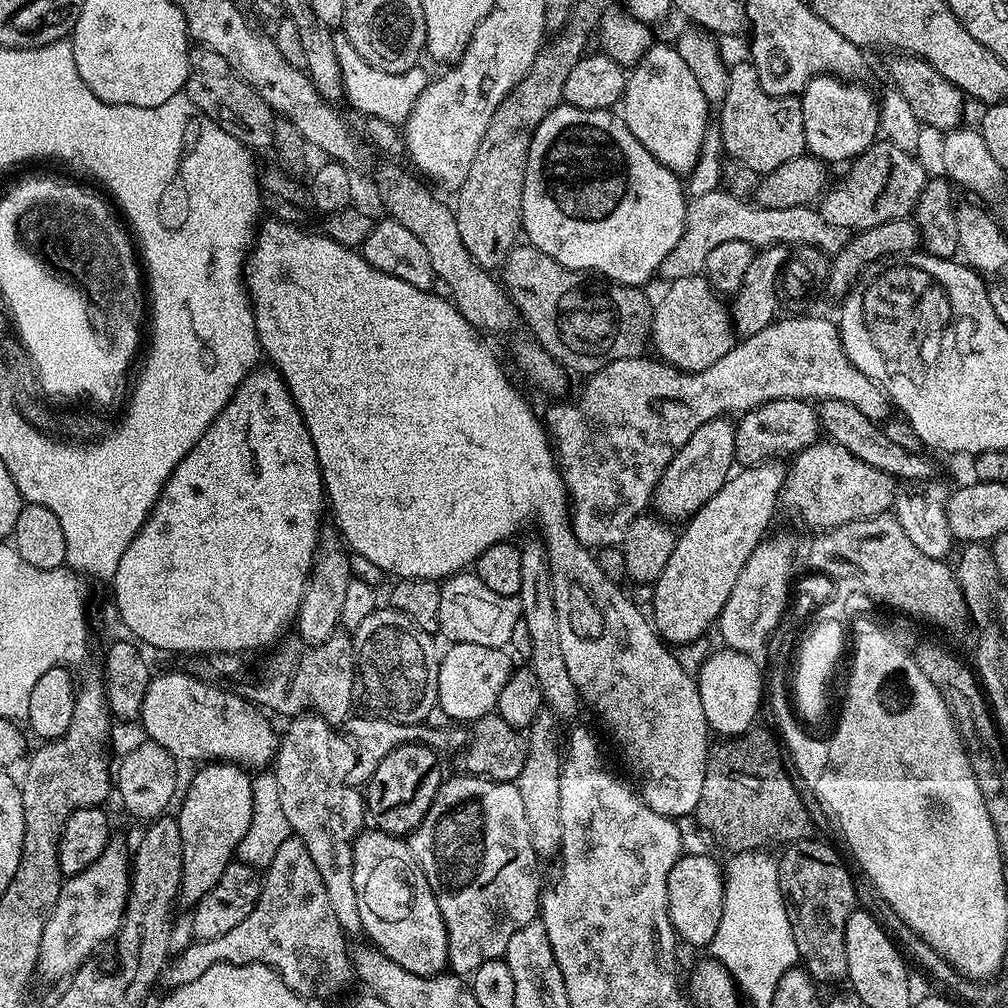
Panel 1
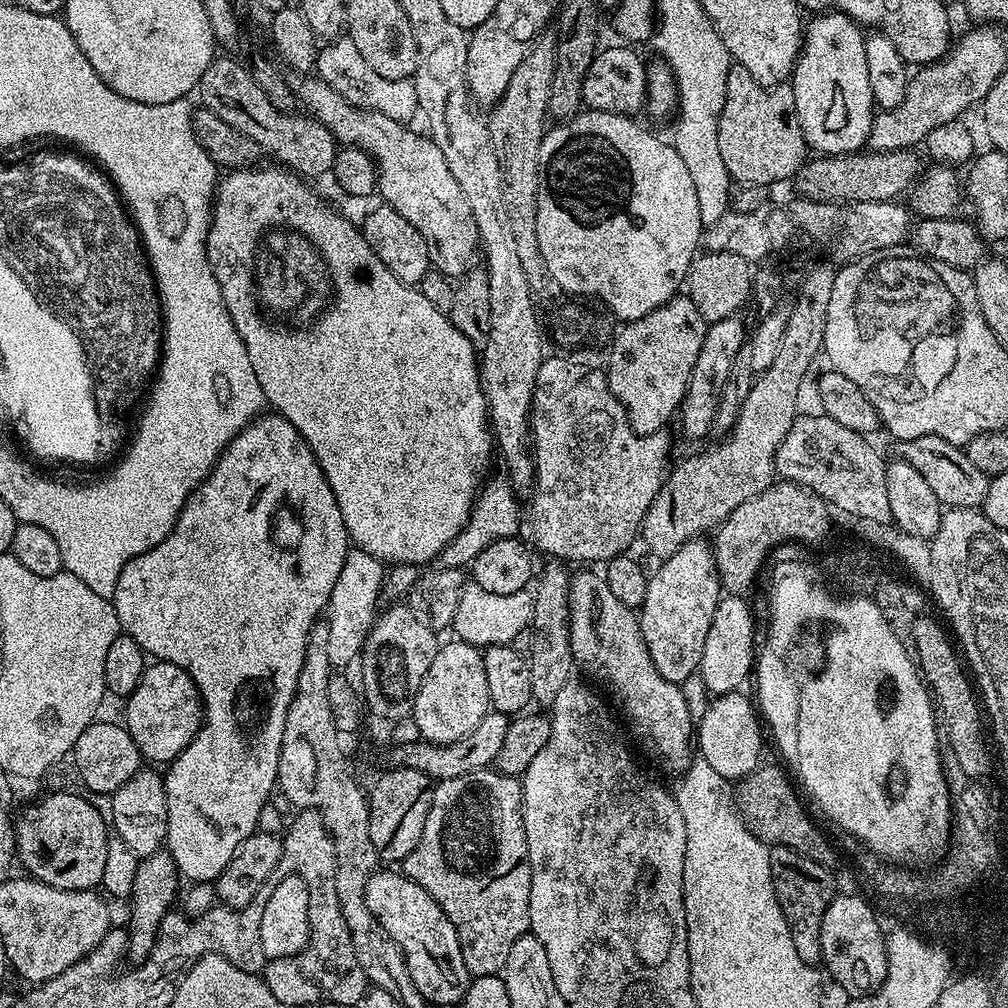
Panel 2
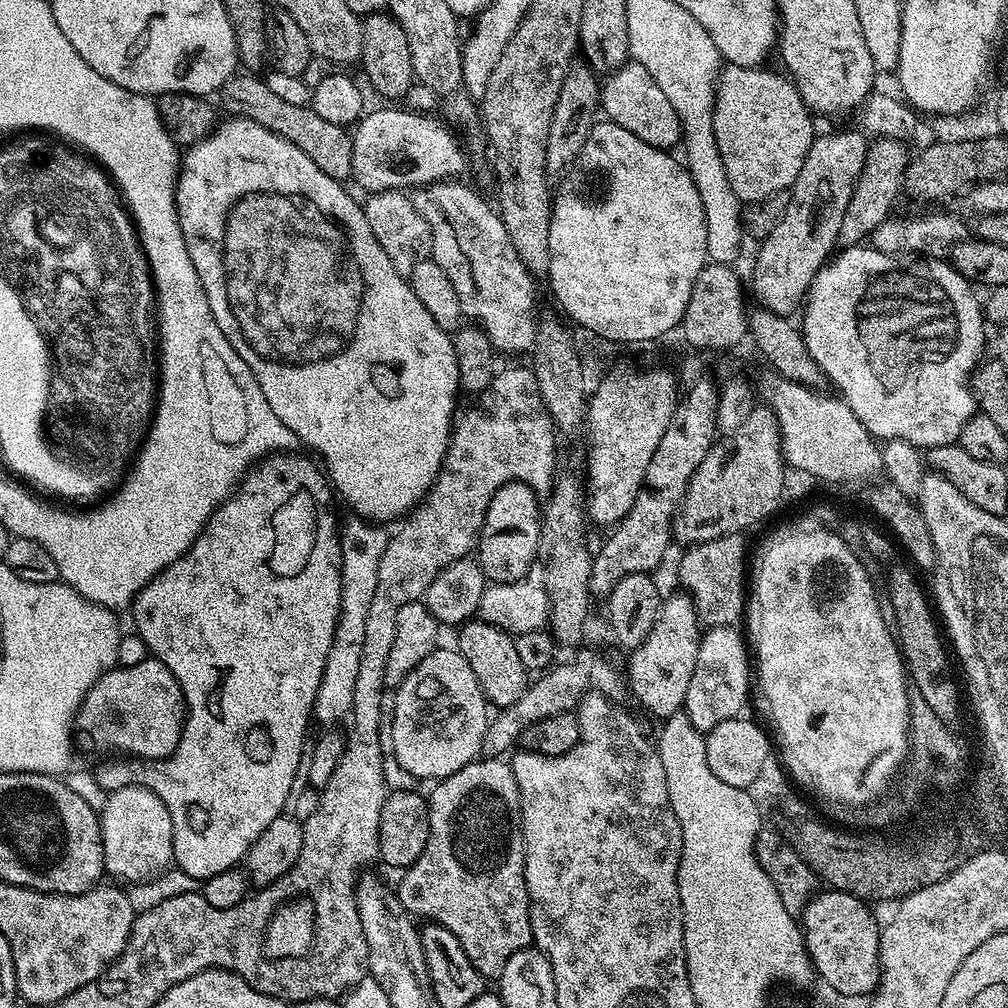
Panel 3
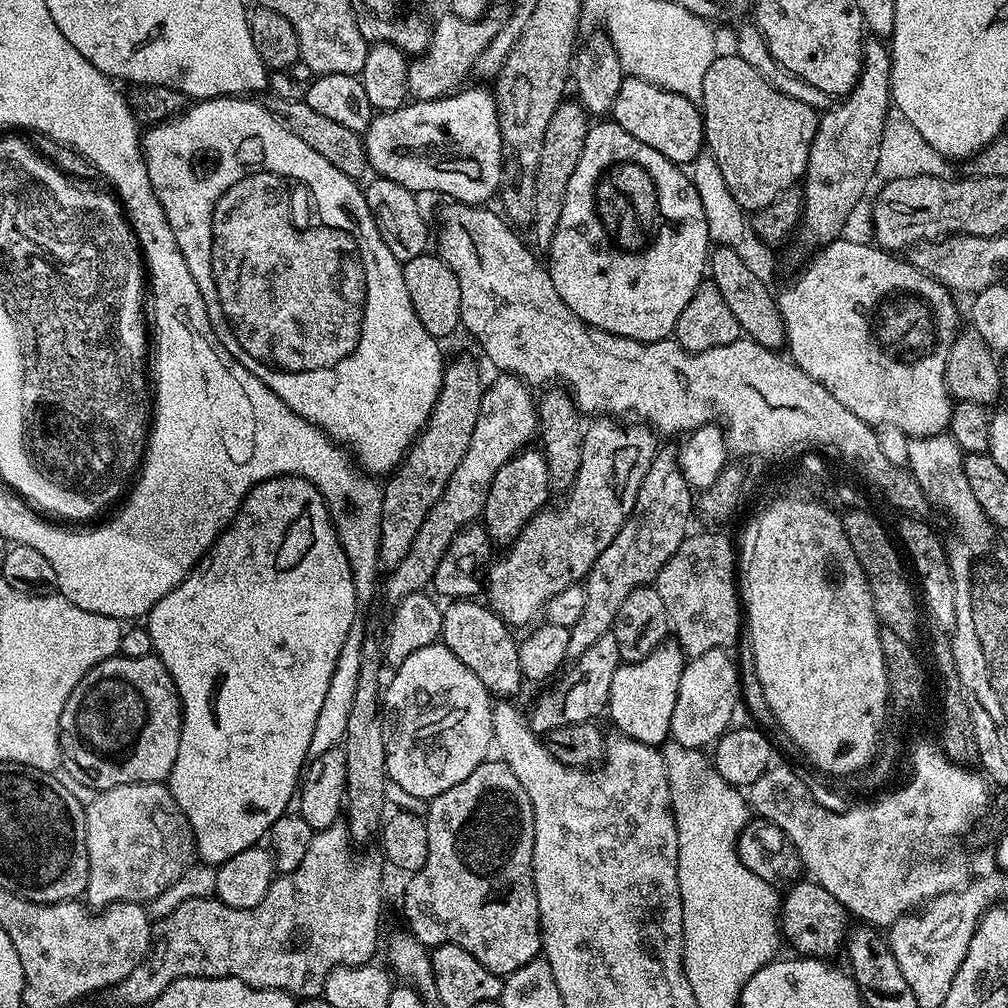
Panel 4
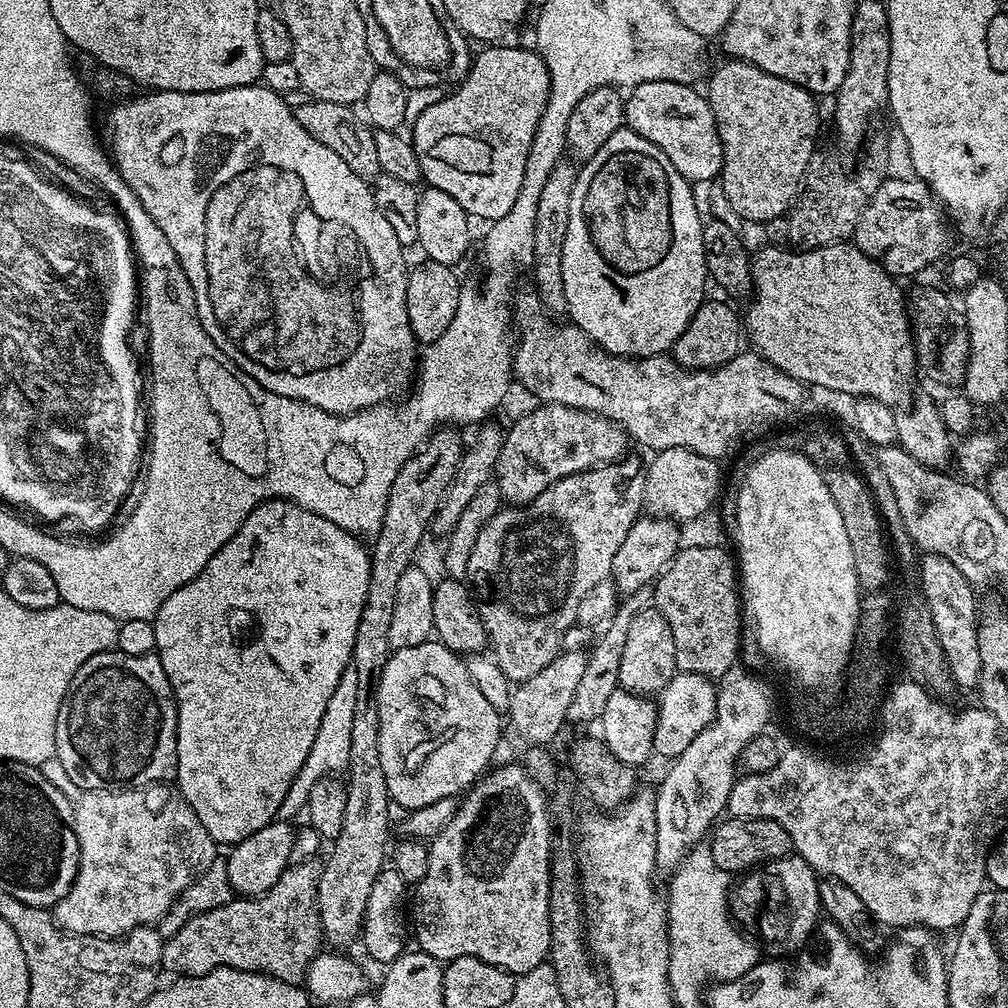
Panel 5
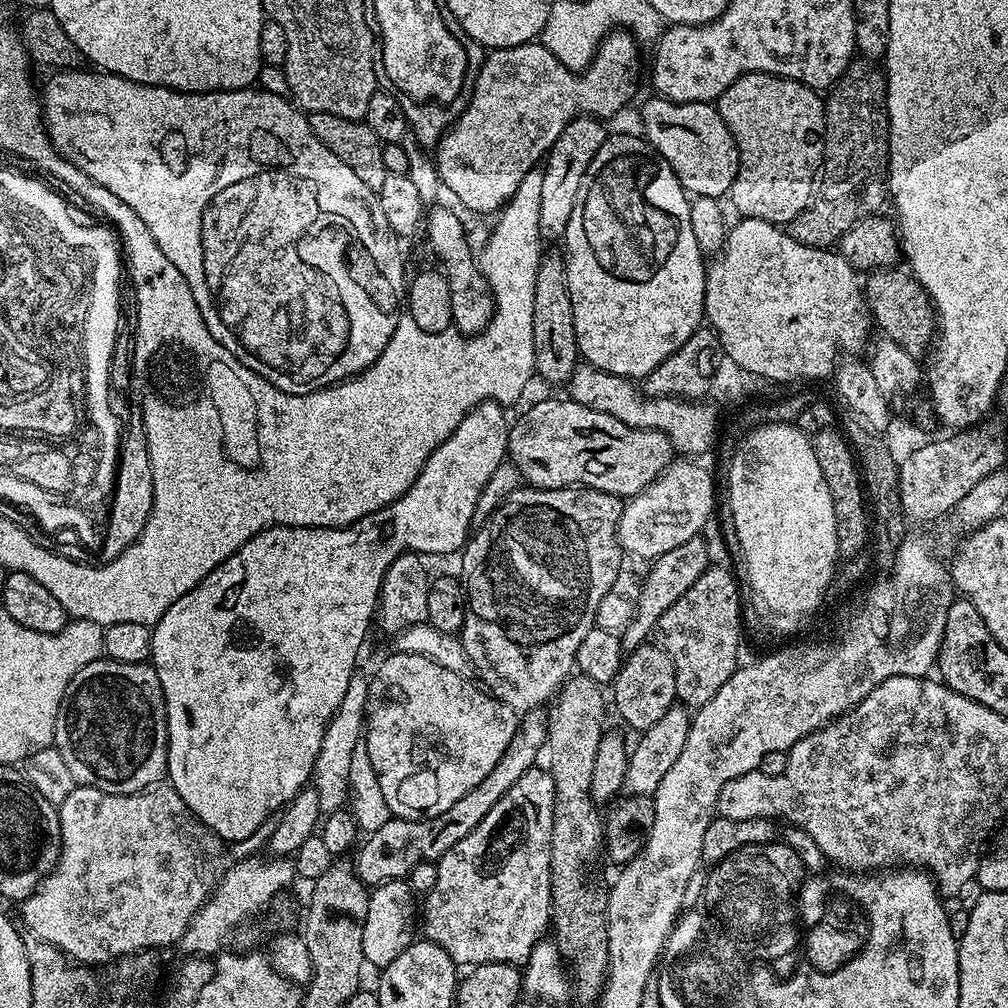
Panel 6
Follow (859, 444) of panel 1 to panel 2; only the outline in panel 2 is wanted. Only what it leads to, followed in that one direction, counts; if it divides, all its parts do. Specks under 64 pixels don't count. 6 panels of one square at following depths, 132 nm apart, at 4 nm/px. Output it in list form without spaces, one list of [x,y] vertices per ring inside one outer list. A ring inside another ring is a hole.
[[[926,434],[922,438],[899,441],[895,446],[895,455],[922,474],[923,480],[934,490],[938,502],[945,509],[979,509],[983,505],[990,477],[970,463],[961,445],[946,442],[946,438],[938,438],[934,434]]]

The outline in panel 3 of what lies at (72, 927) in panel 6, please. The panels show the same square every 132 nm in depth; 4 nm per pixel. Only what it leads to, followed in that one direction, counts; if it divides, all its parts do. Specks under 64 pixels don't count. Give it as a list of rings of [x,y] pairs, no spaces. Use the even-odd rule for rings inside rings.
[[[117,788],[109,795],[99,817],[104,871],[109,877],[117,876],[112,877],[117,881],[143,882],[162,875],[170,868],[173,863],[174,826],[170,822],[170,810],[166,810],[158,794],[145,788]]]

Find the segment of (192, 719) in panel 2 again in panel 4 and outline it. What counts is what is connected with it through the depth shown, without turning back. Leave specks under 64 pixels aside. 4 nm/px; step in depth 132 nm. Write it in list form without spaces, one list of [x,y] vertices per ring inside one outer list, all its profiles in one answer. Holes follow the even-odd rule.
[[[119,654],[112,656],[106,662],[98,662],[89,672],[74,686],[70,698],[66,698],[66,706],[62,706],[62,718],[60,719],[60,750],[65,765],[71,766],[72,774],[79,782],[85,783],[97,790],[113,788],[115,784],[159,784],[167,781],[172,772],[174,758],[178,758],[178,742],[184,717],[180,706],[180,695],[166,670],[166,666],[155,654],[146,658],[126,658]]]

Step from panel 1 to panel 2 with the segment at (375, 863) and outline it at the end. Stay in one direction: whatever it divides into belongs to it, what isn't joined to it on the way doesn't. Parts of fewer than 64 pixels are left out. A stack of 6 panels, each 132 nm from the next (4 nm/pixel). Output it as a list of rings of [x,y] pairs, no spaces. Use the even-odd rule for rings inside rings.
[[[377,870],[368,879],[366,906],[370,906],[370,914],[378,918],[382,930],[386,930],[389,938],[402,950],[410,970],[410,982],[418,986],[418,994],[422,994],[422,998],[432,1006],[459,1005],[470,979],[466,962],[462,962],[462,946],[450,918],[446,918],[442,906],[430,898],[428,891],[405,876],[403,871]]]

